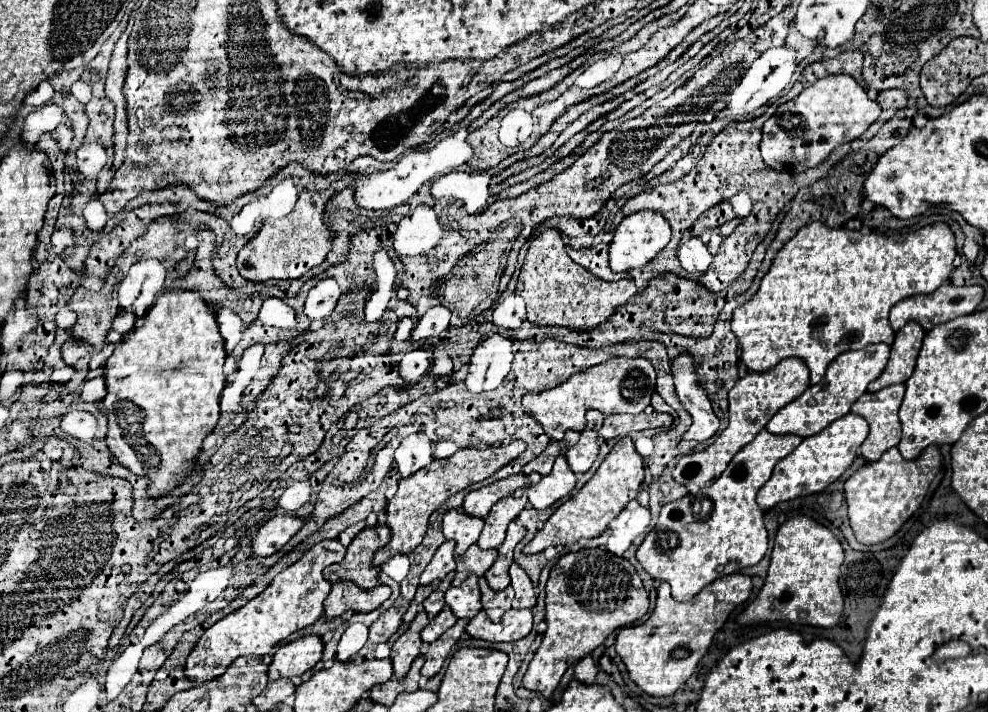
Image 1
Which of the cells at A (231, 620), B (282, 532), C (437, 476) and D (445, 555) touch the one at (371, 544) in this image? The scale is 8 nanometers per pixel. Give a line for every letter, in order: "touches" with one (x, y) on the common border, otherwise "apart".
A: touches (341, 559)
B: apart
C: touches (382, 546)
D: apart

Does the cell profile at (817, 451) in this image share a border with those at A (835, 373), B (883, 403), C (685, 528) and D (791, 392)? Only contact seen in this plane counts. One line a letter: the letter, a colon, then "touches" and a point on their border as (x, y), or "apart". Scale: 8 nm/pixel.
A: touches (826, 426)
B: touches (868, 427)
C: touches (771, 475)
D: apart

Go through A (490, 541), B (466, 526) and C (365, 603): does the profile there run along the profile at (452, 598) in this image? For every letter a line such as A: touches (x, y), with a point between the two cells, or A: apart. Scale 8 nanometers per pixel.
A: apart
B: apart
C: apart

